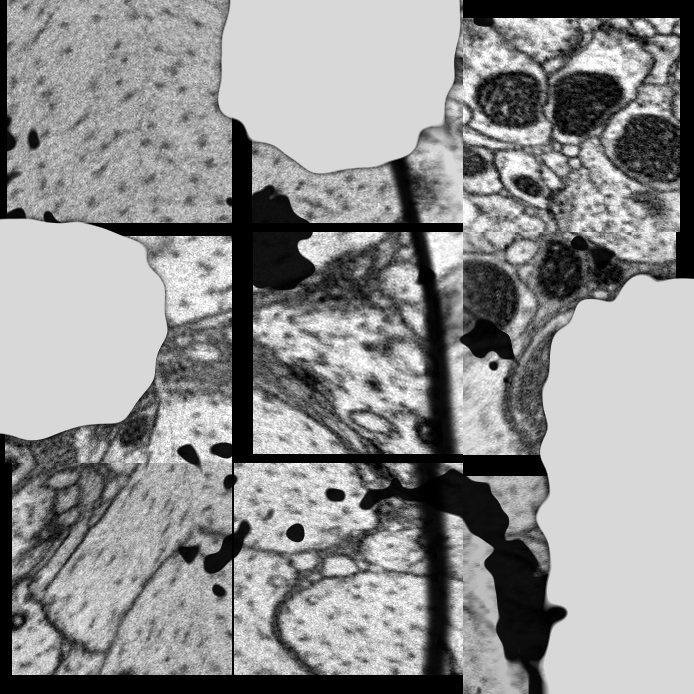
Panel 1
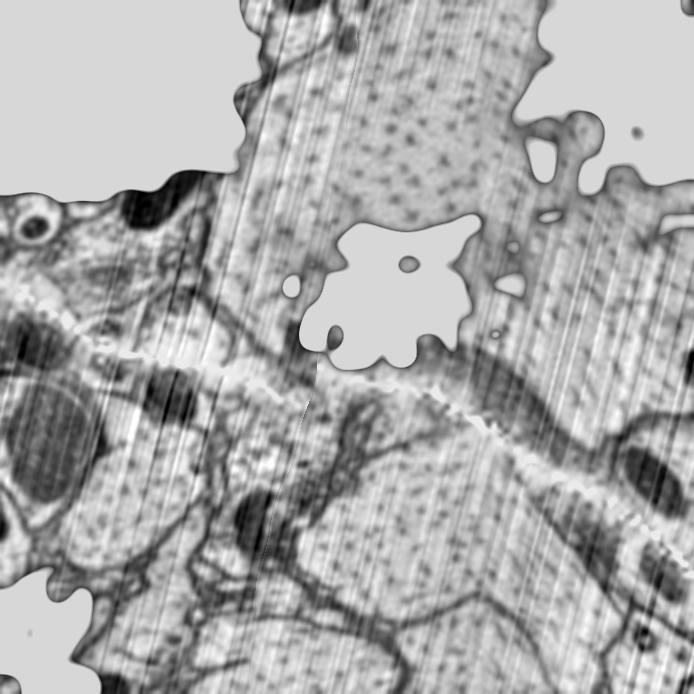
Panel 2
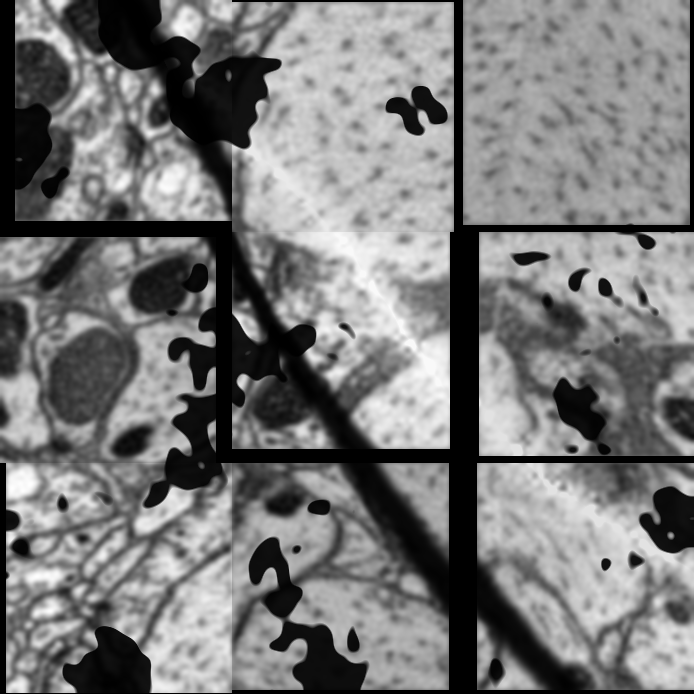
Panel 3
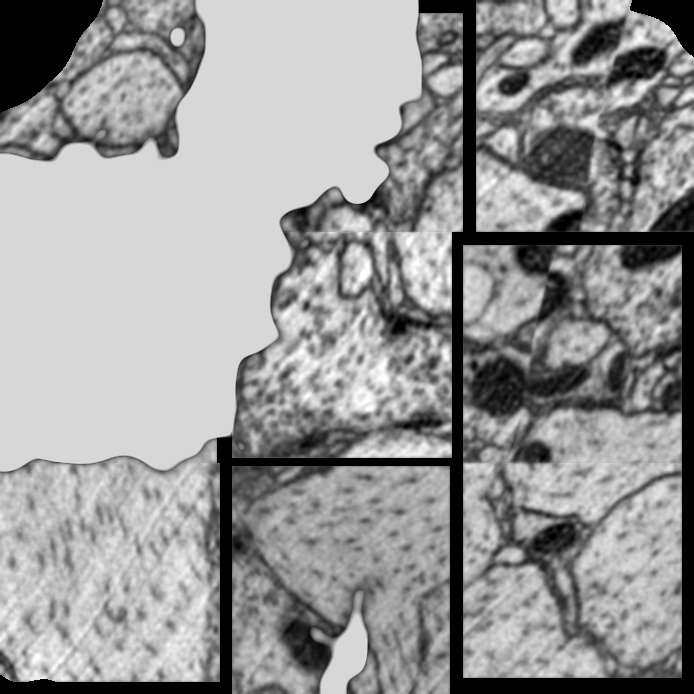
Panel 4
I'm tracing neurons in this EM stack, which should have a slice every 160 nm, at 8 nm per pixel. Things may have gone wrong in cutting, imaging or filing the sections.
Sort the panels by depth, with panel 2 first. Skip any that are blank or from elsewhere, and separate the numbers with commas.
2, 1, 3, 4

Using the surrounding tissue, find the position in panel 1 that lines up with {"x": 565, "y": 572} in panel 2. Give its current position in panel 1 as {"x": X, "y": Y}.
{"x": 108, "y": 540}

